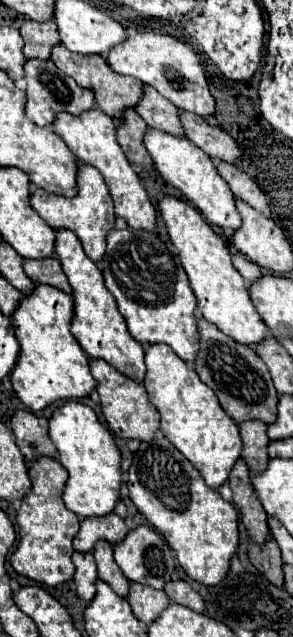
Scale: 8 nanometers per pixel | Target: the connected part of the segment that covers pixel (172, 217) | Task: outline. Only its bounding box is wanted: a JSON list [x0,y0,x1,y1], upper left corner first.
[159,196,269,346]

